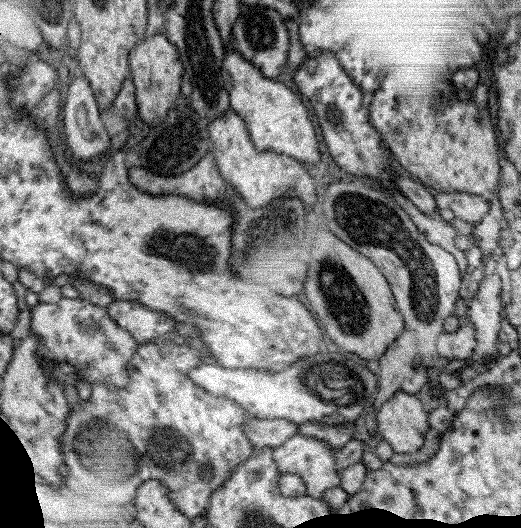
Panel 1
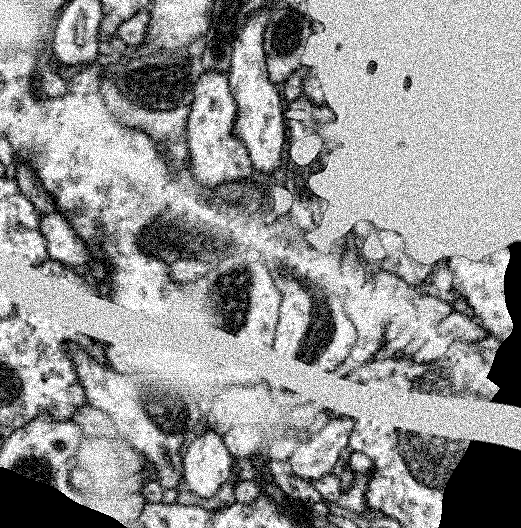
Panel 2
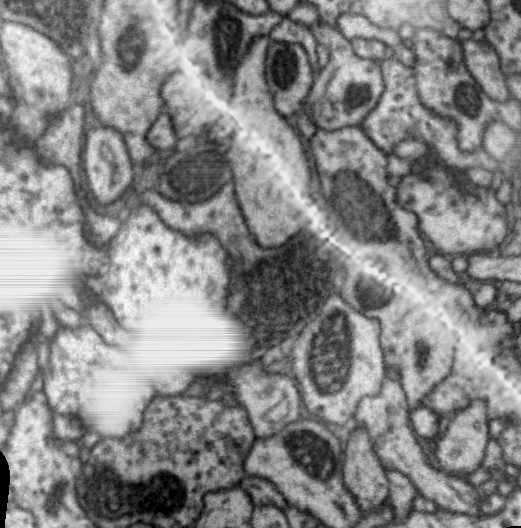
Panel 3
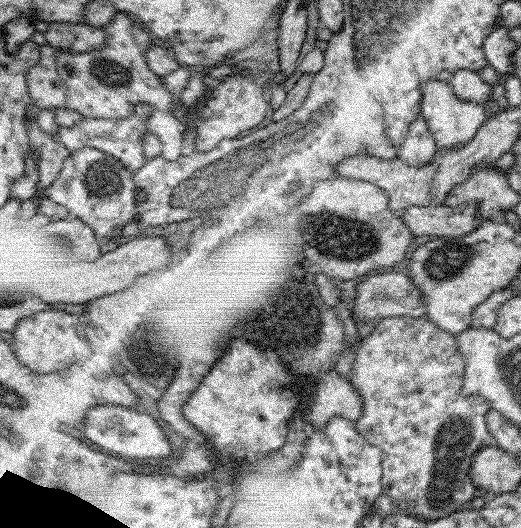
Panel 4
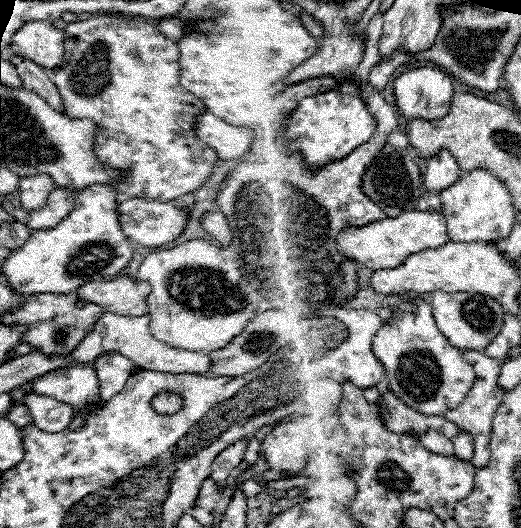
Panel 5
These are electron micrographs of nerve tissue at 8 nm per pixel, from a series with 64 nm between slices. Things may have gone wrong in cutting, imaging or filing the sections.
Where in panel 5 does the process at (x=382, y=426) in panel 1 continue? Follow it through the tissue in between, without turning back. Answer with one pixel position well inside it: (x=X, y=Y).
(x=126, y=297)

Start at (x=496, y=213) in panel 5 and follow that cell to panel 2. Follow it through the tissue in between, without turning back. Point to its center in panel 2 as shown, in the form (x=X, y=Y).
(x=183, y=10)

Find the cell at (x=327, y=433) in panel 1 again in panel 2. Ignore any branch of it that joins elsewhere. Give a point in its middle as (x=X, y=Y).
(x=131, y=464)

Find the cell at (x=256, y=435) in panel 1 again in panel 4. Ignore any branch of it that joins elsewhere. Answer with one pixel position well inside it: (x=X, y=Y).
(x=486, y=315)

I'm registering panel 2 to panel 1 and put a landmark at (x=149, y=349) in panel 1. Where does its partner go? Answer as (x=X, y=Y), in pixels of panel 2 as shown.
(x=53, y=268)

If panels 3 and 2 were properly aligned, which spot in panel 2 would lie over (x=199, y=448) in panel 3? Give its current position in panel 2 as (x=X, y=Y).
(x=52, y=363)

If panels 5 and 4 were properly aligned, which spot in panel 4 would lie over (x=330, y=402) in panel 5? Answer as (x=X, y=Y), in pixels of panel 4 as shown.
(x=187, y=134)

